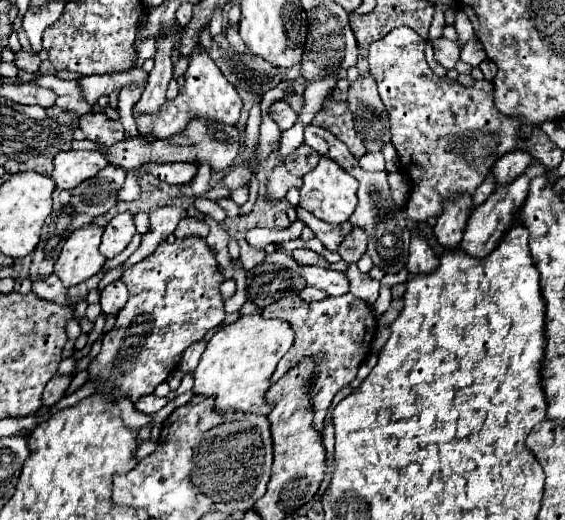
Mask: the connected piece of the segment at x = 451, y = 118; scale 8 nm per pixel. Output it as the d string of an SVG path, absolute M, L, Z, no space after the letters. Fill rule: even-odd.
M393 30L369 48L369 70L377 82L379 96L391 122L391 144L399 152L401 170L411 180L407 214L413 222L425 222L429 216L437 216L437 212L441 212L441 202L445 198L453 198L455 192L473 194L493 162L517 144L517 140L513 140L513 128L517 128L517 124L503 118L493 106L493 84L479 80L465 88L449 78L439 80L427 66L423 52L425 44L427 42L415 30Z

